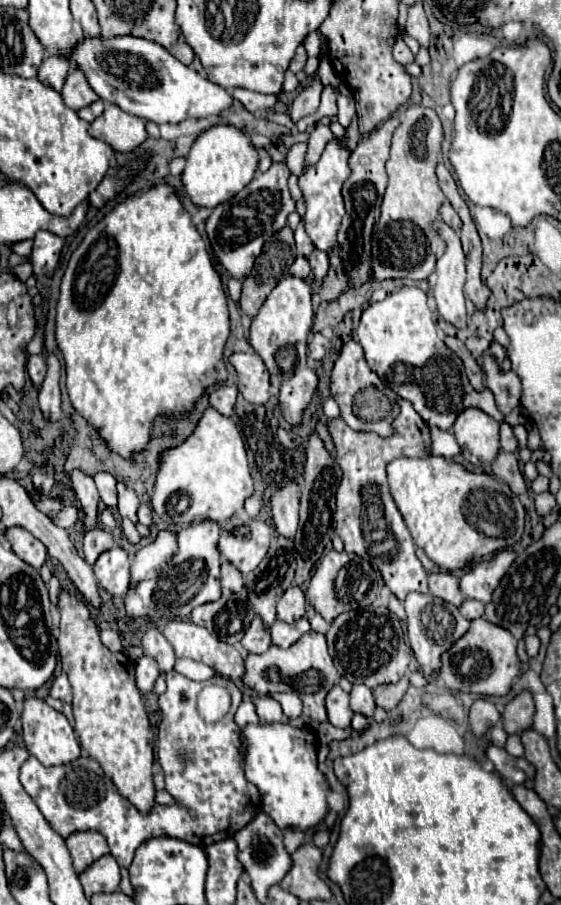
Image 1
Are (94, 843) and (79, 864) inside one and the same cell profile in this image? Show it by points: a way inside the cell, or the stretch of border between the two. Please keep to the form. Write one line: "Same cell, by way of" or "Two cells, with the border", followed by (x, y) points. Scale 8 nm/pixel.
Same cell, by way of (82, 847)

